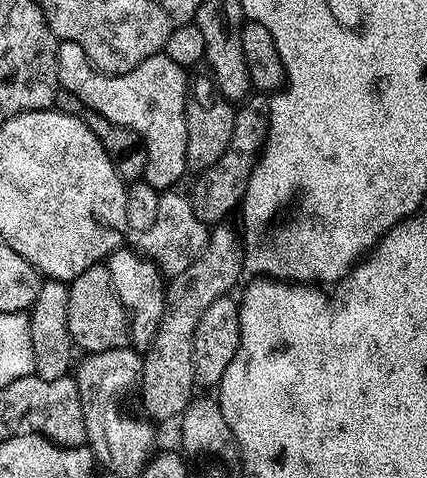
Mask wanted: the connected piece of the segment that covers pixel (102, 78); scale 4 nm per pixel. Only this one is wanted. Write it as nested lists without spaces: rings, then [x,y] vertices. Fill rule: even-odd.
[[[63,39],[56,49],[56,73],[61,90],[80,97],[80,101],[84,101],[88,109],[96,109],[100,117],[108,117],[108,121],[134,131],[146,149],[145,183],[160,193],[178,185],[174,183],[180,182],[182,174],[188,171],[188,75],[183,67],[159,53],[140,61],[140,65],[128,73],[105,75],[90,64],[84,49],[80,49],[76,41]]]

